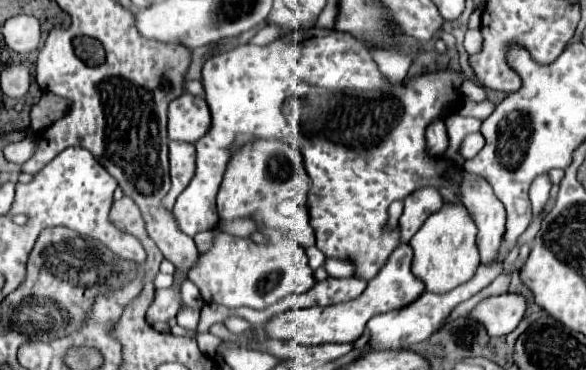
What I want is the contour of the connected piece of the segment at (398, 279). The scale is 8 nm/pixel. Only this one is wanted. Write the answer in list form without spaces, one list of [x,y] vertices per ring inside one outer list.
[[[400,245],[390,255],[388,263],[380,269],[380,273],[368,283],[364,293],[358,299],[352,299],[352,303],[338,303],[332,307],[308,307],[308,309],[292,309],[284,311],[280,315],[274,315],[268,319],[260,331],[268,339],[294,339],[302,345],[322,345],[322,343],[352,343],[356,341],[364,329],[366,323],[378,315],[388,313],[394,309],[400,309],[408,303],[412,303],[420,293],[424,291],[424,283],[412,275],[412,247]]]

